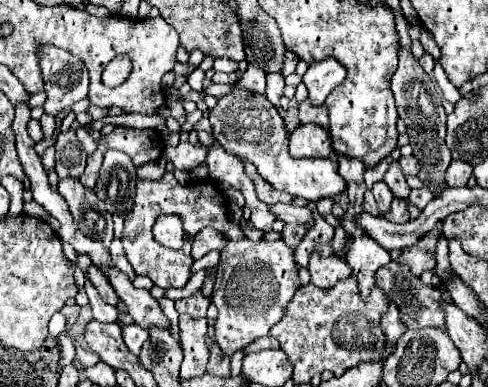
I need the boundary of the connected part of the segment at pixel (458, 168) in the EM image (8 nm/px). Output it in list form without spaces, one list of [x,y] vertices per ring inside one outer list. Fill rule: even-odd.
[[[452,160],[444,180],[446,180],[446,186],[466,186],[470,176],[472,176],[472,166],[468,166],[468,162]]]

